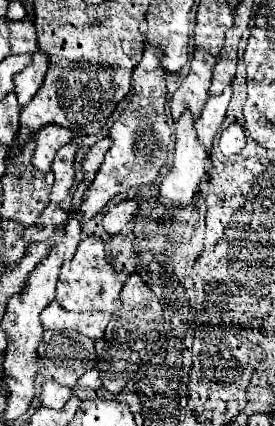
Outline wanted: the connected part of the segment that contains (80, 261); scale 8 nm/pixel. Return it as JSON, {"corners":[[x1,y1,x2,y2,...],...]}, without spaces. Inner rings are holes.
{"corners":[[86,237,84,241,80,241,74,257,66,261,60,269,56,285,56,301,70,311,114,313,120,307,120,289,122,285,116,281,116,273,106,259,104,243,96,237]]}

